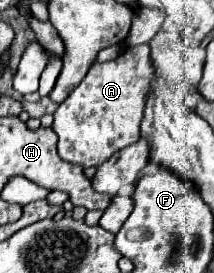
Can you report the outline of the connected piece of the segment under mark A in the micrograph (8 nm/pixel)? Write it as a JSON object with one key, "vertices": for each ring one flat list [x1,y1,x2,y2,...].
{"vertices":[[147,44,131,46,115,60,103,64,95,62,83,82,55,110,55,122,51,128,59,136,59,156,65,162,83,168,101,166,117,150,137,142,145,100,153,90,155,78,157,74]]}

